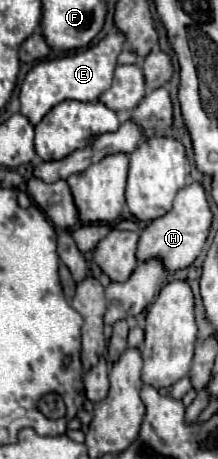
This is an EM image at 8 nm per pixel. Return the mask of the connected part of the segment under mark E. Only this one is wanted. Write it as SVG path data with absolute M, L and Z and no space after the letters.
M116 31L106 35L98 45L92 45L72 54L58 57L58 59L41 60L24 79L20 87L20 113L30 119L32 125L36 125L54 105L66 99L76 101L98 101L98 97L110 87L118 55L126 43L126 37Z

